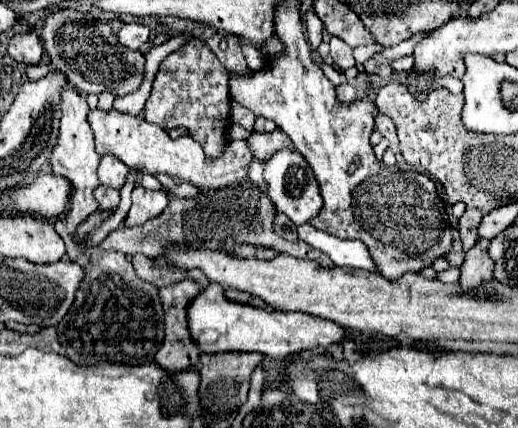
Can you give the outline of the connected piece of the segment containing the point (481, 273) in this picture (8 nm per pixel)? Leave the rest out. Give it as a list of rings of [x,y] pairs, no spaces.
[[[472,246],[466,252],[464,264],[460,266],[460,286],[462,290],[478,290],[478,286],[486,284],[492,280],[492,270],[494,262],[488,258],[488,252],[482,250],[480,246]]]

